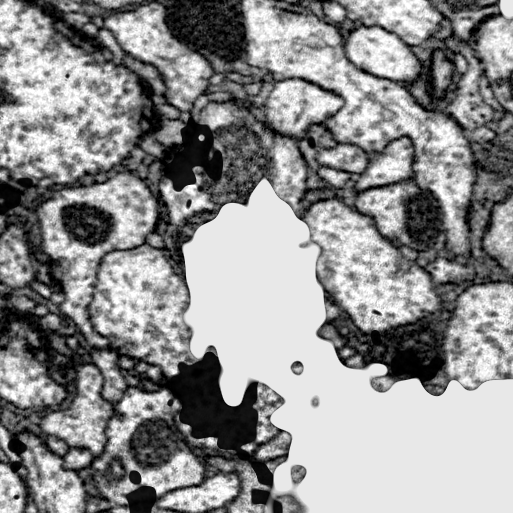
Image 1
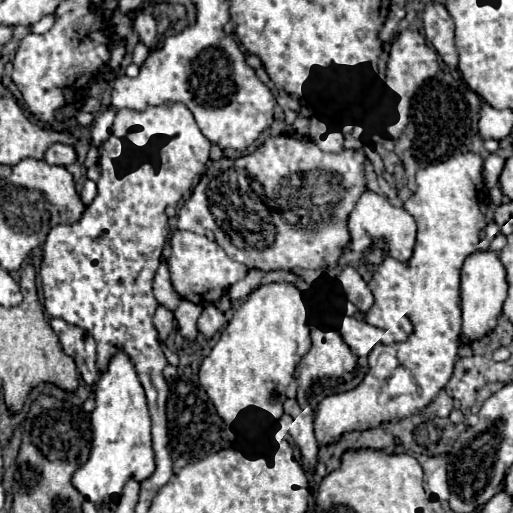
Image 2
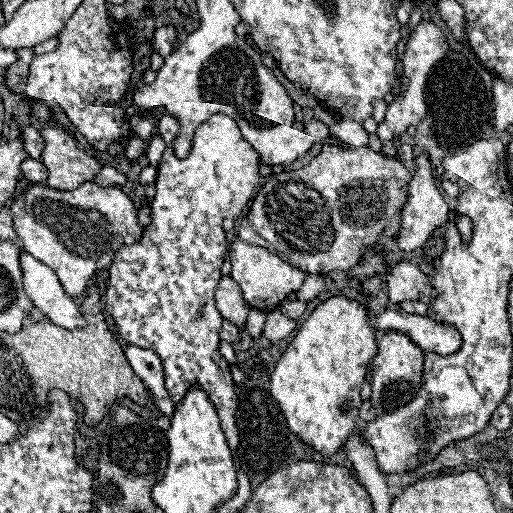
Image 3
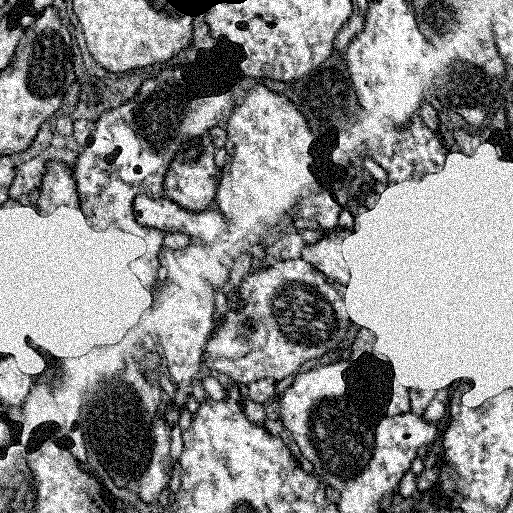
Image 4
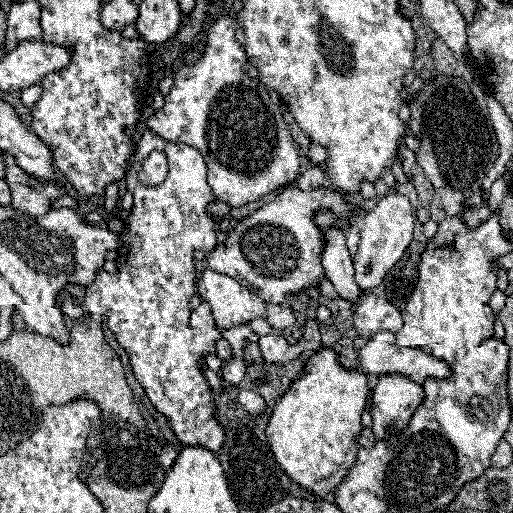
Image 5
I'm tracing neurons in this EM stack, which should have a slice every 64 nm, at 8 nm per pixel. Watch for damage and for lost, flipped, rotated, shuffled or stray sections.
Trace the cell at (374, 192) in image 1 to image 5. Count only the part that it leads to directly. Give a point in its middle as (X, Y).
(395, 399)

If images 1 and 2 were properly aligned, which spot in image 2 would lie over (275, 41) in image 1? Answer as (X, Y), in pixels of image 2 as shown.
(445, 192)

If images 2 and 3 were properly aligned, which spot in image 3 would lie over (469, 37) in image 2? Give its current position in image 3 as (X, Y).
(481, 20)

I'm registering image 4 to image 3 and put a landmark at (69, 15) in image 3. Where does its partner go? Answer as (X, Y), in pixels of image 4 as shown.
(507, 504)

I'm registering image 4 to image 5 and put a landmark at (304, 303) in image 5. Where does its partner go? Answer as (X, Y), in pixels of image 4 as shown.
(266, 261)

